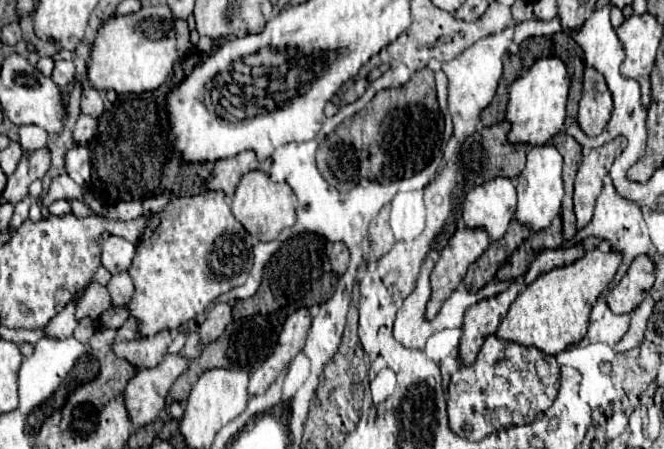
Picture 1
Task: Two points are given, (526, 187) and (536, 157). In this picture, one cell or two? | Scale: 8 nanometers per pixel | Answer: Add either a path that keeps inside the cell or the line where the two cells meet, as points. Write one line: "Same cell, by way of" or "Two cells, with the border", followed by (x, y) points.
Same cell, by way of (529, 189)

